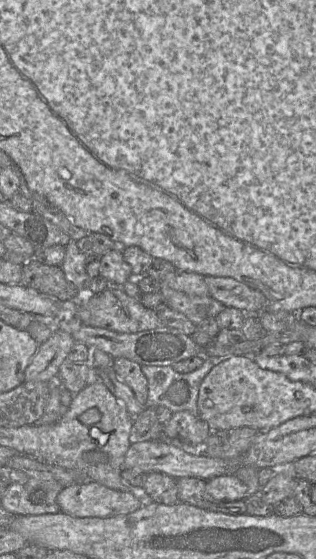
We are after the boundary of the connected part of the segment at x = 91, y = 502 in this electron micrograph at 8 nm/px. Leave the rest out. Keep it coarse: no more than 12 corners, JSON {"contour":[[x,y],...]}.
{"contour":[[95,481],[63,488],[74,518],[111,518],[142,507],[132,492]]}

